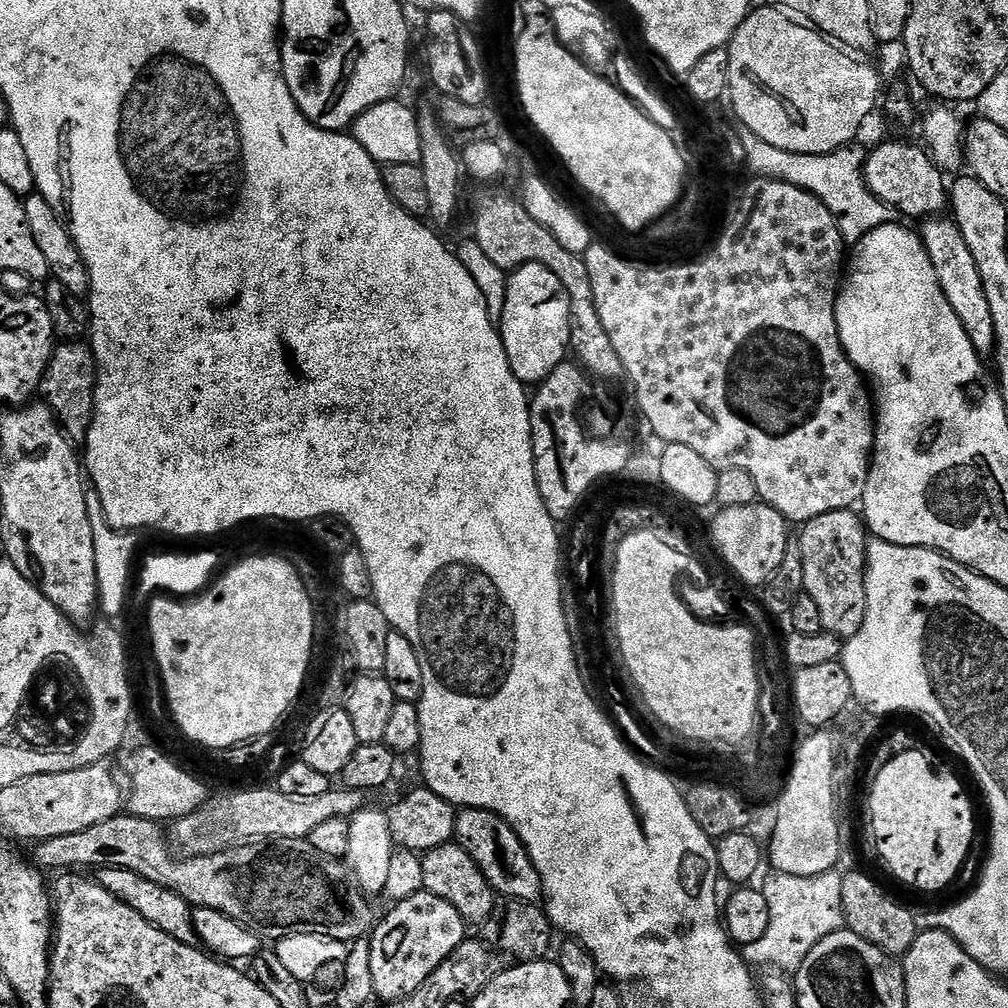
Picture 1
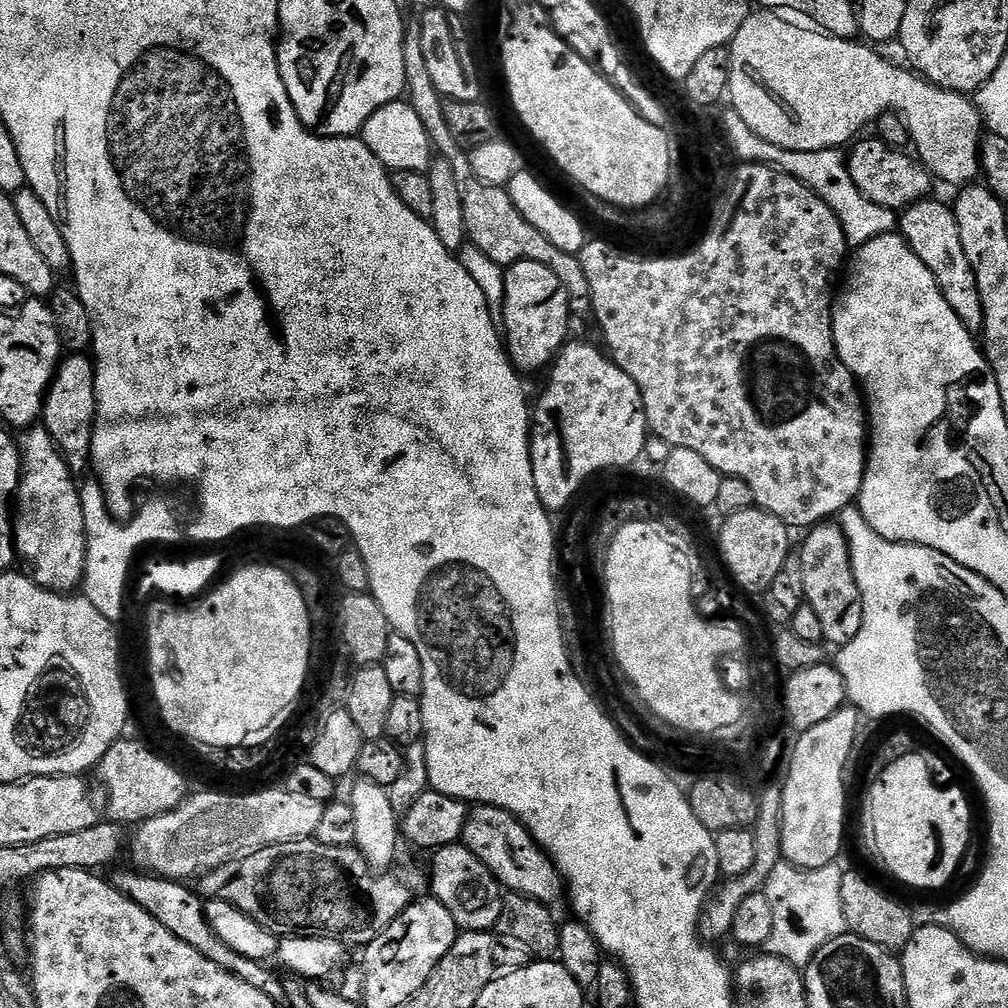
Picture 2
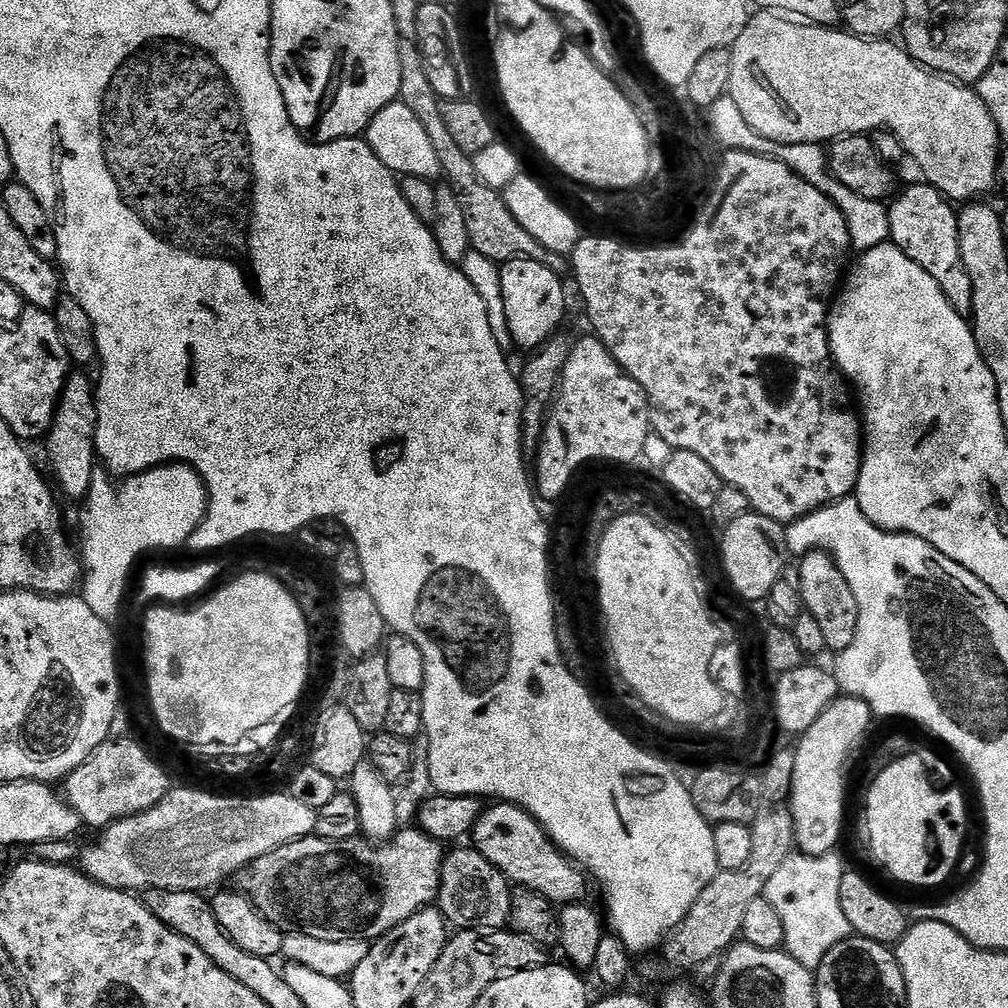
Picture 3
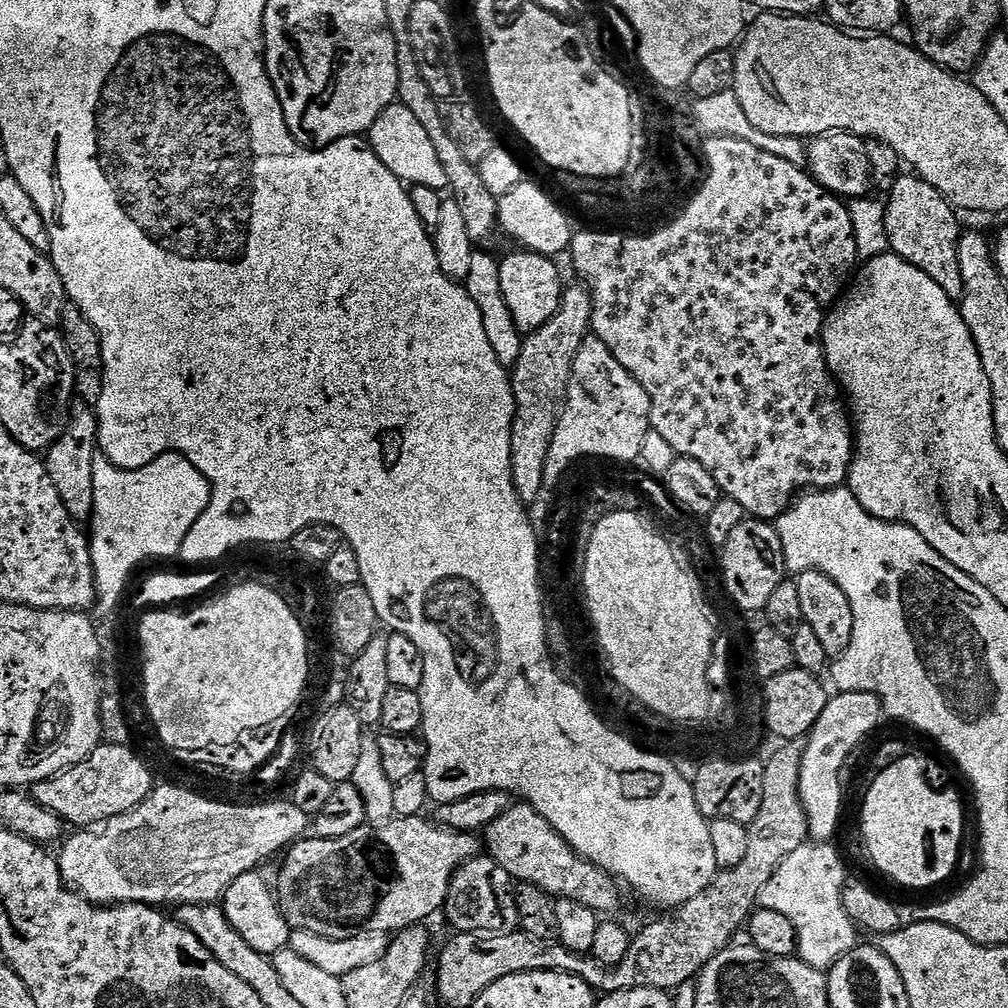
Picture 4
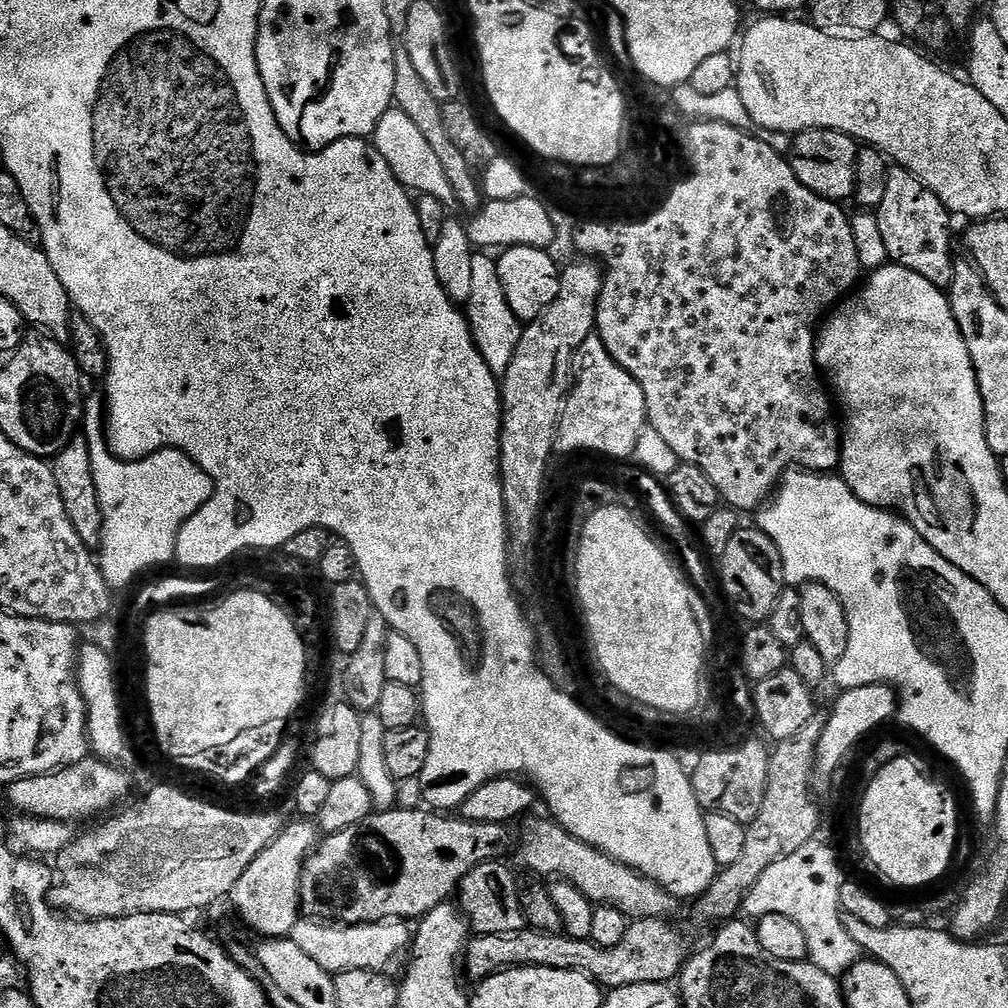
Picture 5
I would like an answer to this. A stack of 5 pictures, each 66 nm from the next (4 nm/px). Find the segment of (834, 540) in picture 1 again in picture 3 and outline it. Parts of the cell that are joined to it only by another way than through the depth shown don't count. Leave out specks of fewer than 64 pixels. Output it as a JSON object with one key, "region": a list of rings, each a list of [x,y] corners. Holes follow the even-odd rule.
{"region":[[[823,550],[799,557],[798,567],[805,612],[818,621],[818,627],[826,637],[827,651],[832,654],[844,652],[858,634],[858,601],[854,598],[854,590],[850,590],[850,582],[846,582],[842,570],[838,570],[835,558]]]}

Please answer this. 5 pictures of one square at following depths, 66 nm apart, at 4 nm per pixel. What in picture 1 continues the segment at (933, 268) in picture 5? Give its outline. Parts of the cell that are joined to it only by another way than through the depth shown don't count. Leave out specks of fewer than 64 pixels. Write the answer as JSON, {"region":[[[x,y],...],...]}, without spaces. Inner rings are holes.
{"region":[[[944,214],[925,219],[921,224],[924,225],[918,228],[918,235],[926,246],[926,254],[930,254],[930,262],[934,262],[938,286],[942,286],[946,302],[950,302],[950,310],[958,314],[962,330],[966,330],[966,338],[970,338],[976,352],[995,353],[994,318],[990,314],[990,302],[986,299],[986,286],[982,286],[982,277],[978,274],[977,264],[974,263],[974,254],[970,254],[970,246],[966,246],[962,230],[956,225],[955,219]]]}

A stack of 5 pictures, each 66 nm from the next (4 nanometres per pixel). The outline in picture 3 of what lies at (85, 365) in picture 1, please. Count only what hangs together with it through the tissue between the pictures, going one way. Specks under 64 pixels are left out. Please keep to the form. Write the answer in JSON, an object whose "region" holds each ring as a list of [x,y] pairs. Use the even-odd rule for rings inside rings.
{"region":[[[76,370],[64,384],[64,393],[56,407],[52,418],[52,429],[48,431],[48,458],[56,476],[55,483],[59,491],[70,498],[81,501],[89,492],[93,470],[97,467],[96,427],[98,426],[98,410],[96,409],[96,390],[94,380],[83,376],[83,371]]]}

